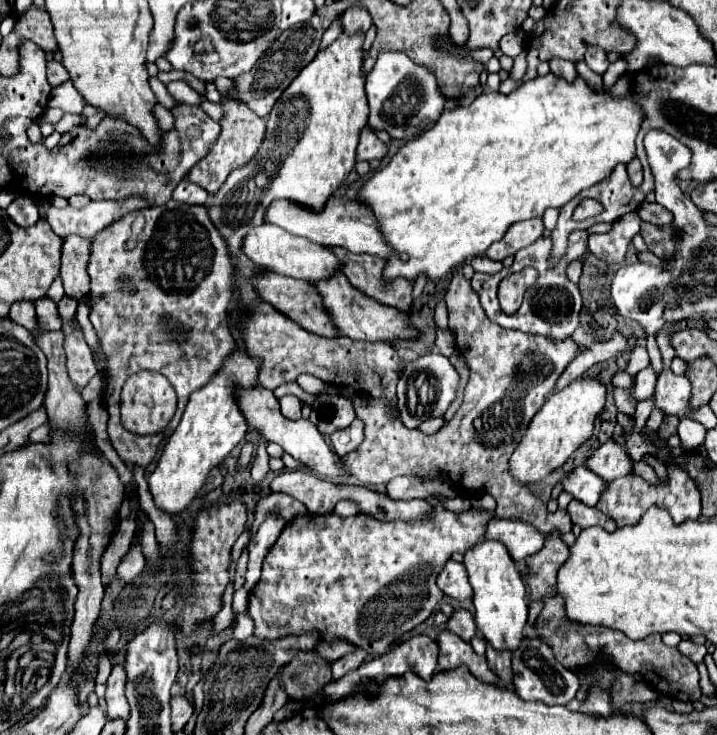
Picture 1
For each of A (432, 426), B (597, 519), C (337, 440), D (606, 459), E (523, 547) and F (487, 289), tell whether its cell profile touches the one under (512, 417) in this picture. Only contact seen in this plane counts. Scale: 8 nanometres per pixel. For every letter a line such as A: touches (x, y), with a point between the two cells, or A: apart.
A: touches (427, 434)
B: touches (569, 516)
C: touches (363, 437)
D: apart
E: touches (524, 521)
F: touches (507, 327)

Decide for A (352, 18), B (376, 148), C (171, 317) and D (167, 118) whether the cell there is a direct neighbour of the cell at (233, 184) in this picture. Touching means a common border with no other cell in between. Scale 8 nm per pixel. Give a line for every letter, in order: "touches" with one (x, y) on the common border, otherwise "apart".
A: touches (353, 33)
B: touches (358, 143)
C: touches (225, 248)
D: apart

